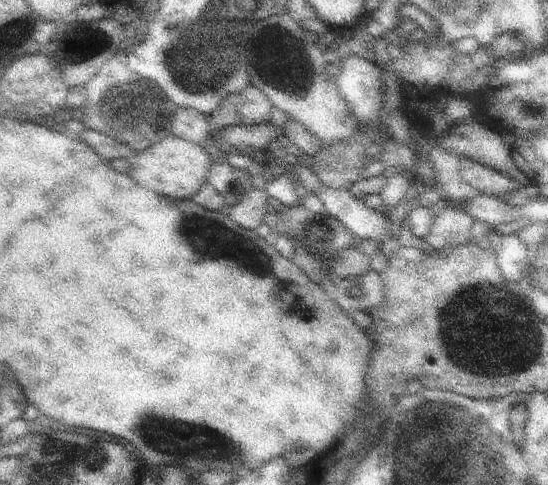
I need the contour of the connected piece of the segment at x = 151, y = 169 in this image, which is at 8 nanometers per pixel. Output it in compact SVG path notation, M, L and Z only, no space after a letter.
M170 132L162 140L158 140L156 144L138 152L132 158L128 176L132 176L136 184L154 190L156 194L166 194L166 196L178 200L178 198L190 198L192 194L196 194L202 188L210 166L212 166L212 158L206 154L206 150L202 146L176 138Z

